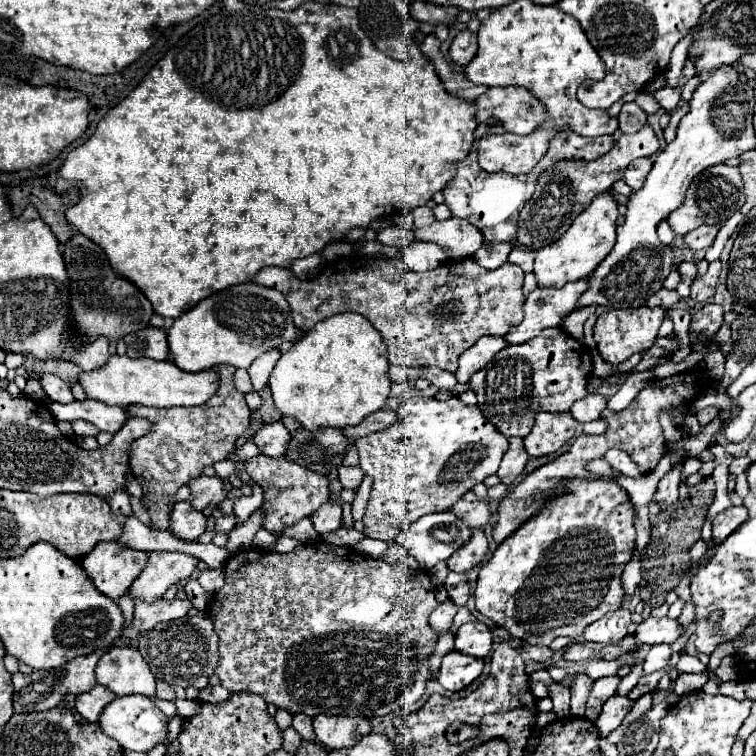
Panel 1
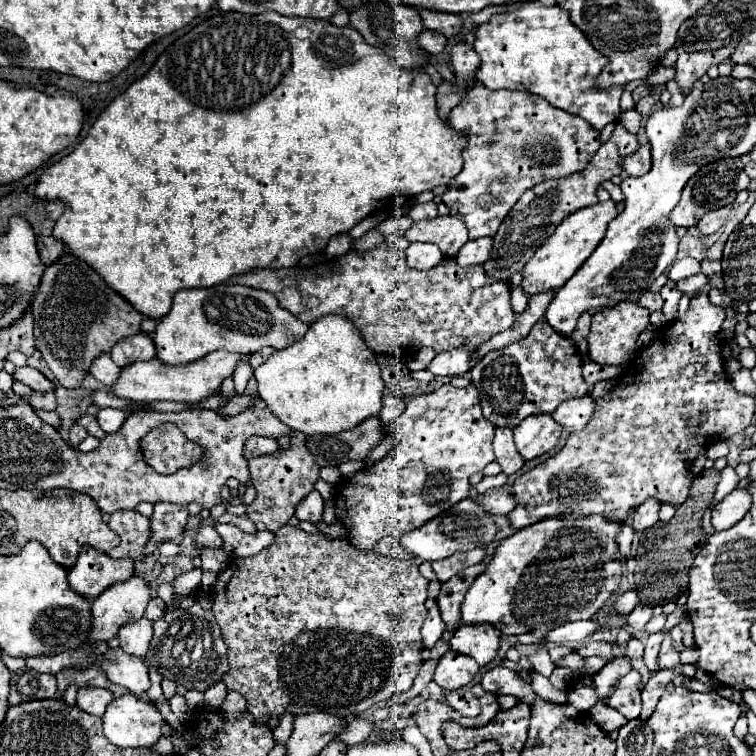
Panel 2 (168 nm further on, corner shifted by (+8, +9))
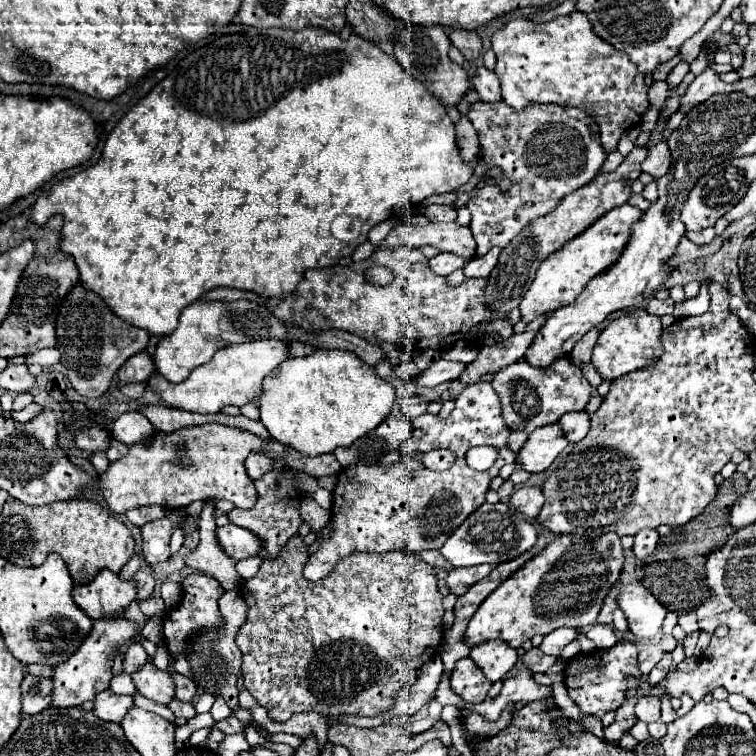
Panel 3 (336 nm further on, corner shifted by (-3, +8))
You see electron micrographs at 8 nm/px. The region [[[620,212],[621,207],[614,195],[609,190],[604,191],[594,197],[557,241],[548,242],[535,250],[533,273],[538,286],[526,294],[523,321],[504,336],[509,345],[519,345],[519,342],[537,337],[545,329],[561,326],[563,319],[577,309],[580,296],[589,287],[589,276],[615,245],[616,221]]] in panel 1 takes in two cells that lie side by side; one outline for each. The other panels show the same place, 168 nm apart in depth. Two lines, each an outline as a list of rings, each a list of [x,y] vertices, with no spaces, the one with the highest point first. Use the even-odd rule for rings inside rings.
[[[609,190],[604,191],[594,197],[590,205],[572,221],[557,241],[548,242],[536,249],[533,273],[535,273],[538,286],[559,288],[566,283],[589,278],[615,245],[616,221],[620,212],[621,207],[614,195]]]
[[[589,278],[572,281],[559,288],[551,286],[535,287],[526,294],[526,302],[524,302],[523,305],[523,321],[506,333],[506,336],[504,336],[505,341],[507,341],[509,345],[519,345],[519,342],[528,341],[533,337],[537,337],[540,333],[544,332],[545,329],[561,326],[563,319],[570,316],[570,314],[577,309],[578,300],[588,287]]]

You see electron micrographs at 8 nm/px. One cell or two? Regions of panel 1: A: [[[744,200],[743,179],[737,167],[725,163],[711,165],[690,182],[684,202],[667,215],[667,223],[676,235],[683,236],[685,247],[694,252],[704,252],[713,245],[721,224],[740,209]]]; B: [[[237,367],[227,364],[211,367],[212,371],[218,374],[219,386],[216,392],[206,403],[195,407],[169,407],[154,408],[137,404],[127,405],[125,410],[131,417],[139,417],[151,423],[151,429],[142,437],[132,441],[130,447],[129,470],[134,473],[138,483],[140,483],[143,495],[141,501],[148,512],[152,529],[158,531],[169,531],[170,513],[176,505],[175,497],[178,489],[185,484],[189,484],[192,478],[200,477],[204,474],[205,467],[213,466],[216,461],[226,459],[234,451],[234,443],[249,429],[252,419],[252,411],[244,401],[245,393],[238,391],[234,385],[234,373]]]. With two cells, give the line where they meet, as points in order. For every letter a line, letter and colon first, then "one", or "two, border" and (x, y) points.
A: two, border (720, 225), (701, 224), (683, 236)
B: one

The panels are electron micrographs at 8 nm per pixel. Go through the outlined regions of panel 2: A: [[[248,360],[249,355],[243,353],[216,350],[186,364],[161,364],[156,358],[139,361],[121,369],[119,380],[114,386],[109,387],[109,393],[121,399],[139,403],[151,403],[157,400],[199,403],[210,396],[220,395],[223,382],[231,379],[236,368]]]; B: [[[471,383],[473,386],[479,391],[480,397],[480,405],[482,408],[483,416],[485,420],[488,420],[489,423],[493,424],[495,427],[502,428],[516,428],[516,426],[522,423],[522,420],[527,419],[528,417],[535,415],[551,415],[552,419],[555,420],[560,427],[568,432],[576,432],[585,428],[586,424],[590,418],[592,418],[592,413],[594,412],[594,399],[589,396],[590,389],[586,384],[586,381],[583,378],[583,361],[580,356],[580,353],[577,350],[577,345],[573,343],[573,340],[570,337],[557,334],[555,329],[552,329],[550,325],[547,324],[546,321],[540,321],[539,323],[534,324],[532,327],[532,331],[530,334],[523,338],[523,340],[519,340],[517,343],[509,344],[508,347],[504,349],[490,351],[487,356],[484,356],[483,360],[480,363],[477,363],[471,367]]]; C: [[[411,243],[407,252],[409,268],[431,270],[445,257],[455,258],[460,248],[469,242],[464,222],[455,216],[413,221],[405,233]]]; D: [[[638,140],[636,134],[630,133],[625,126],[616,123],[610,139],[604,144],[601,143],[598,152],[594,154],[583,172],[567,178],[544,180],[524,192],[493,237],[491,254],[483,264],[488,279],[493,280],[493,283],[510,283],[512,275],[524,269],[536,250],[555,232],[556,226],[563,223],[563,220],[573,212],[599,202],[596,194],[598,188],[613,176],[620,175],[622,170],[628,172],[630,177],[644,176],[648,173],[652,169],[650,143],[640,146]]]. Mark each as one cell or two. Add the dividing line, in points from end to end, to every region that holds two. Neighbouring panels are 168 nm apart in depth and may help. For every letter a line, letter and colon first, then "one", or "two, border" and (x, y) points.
A: one
B: two, border (588, 395), (564, 400), (552, 414)
C: two, border (411, 243), (414, 241), (431, 242), (444, 257)
D: two, border (639, 145), (622, 161), (624, 169)

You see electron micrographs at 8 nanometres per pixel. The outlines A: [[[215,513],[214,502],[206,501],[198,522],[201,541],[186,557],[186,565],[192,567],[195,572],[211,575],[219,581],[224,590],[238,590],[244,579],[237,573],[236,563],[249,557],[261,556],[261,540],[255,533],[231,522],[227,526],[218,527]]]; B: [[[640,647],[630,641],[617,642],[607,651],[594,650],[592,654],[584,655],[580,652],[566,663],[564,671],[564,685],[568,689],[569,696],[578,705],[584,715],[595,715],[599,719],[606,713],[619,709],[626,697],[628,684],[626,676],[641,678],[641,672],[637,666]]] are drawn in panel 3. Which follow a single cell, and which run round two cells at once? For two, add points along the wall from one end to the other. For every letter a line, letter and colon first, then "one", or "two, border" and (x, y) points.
A: two, border (218, 527), (215, 530), (215, 535), (218, 538), (219, 546), (238, 561)
B: one

